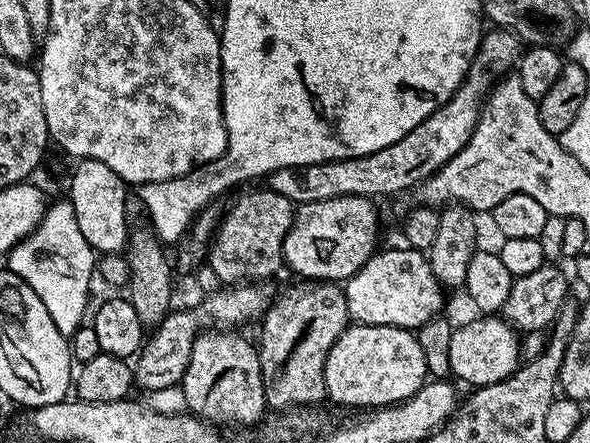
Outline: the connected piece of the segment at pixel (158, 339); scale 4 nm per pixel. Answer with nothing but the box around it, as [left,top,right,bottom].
[133,281,276,391]

